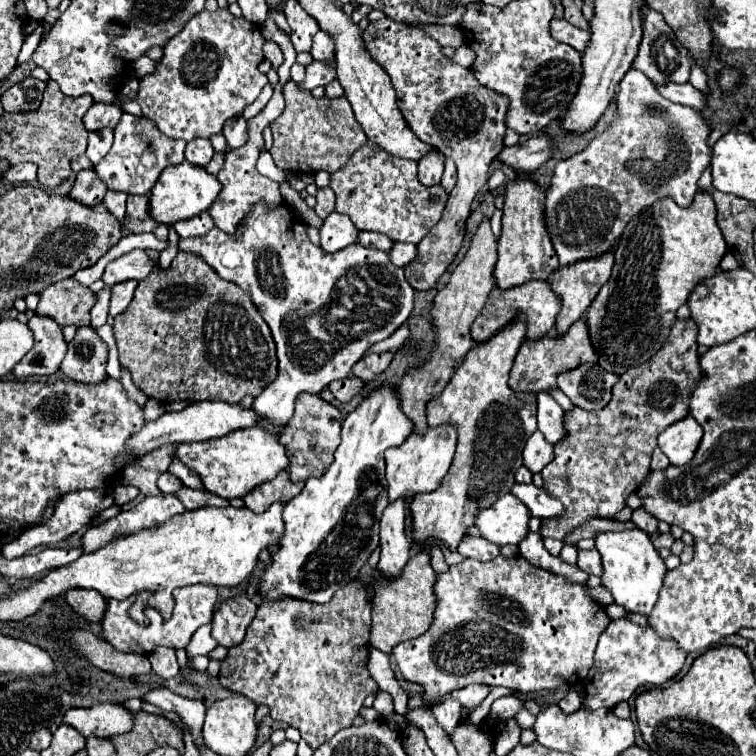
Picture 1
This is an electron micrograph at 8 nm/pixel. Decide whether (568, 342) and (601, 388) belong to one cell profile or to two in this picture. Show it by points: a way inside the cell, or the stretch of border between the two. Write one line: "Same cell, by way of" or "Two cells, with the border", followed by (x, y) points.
Two cells, with the border (558, 386), (558, 372), (568, 371), (569, 369), (579, 367), (579, 365), (583, 363), (596, 363), (597, 361)

